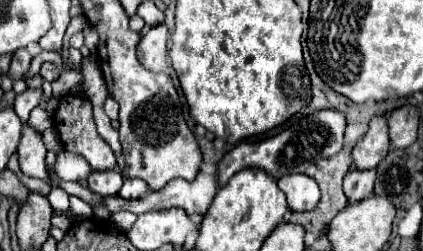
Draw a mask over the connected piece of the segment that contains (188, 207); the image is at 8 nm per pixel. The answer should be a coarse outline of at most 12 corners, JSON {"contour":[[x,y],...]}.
{"contour":[[200,172],[194,180],[170,180],[138,200],[104,198],[110,212],[136,214],[178,206],[206,214],[218,176]]}

